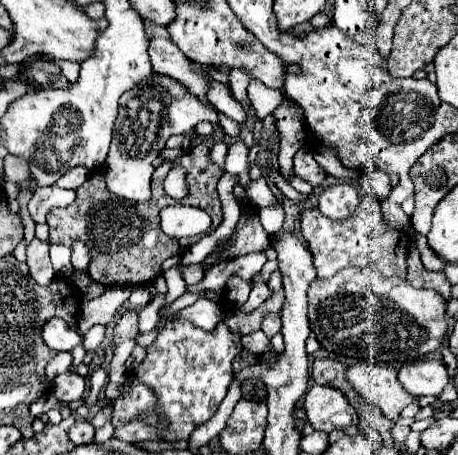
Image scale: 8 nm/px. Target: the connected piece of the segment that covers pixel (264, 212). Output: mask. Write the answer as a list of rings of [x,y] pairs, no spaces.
[[[277,197],[277,203],[275,205],[269,205],[265,209],[259,209],[259,219],[261,224],[268,234],[276,234],[281,231],[281,225],[285,221],[285,211],[283,211],[283,203],[281,203],[281,197]]]

